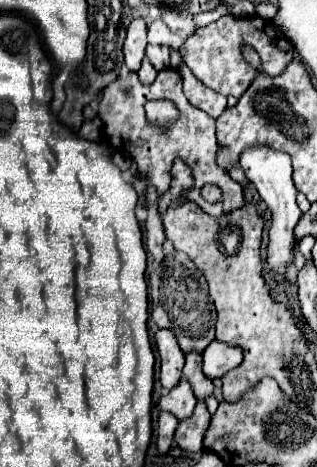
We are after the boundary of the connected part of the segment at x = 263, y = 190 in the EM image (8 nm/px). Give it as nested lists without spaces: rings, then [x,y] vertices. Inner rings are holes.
[[[247,148],[241,154],[241,168],[245,170],[251,184],[259,190],[261,198],[265,200],[267,208],[271,210],[271,230],[269,230],[269,246],[267,246],[267,264],[273,270],[273,278],[277,282],[287,282],[287,272],[293,268],[293,254],[297,250],[295,240],[295,226],[301,218],[301,210],[297,206],[297,190],[291,180],[291,158],[285,152],[267,150],[267,148]]]

